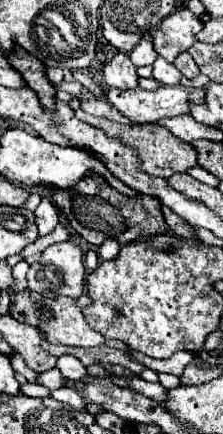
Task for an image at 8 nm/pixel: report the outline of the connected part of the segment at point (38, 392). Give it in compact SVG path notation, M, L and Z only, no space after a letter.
M24 383L20 387L20 393L28 393L30 397L48 397L50 395L50 391L44 385L38 385L38 383Z

